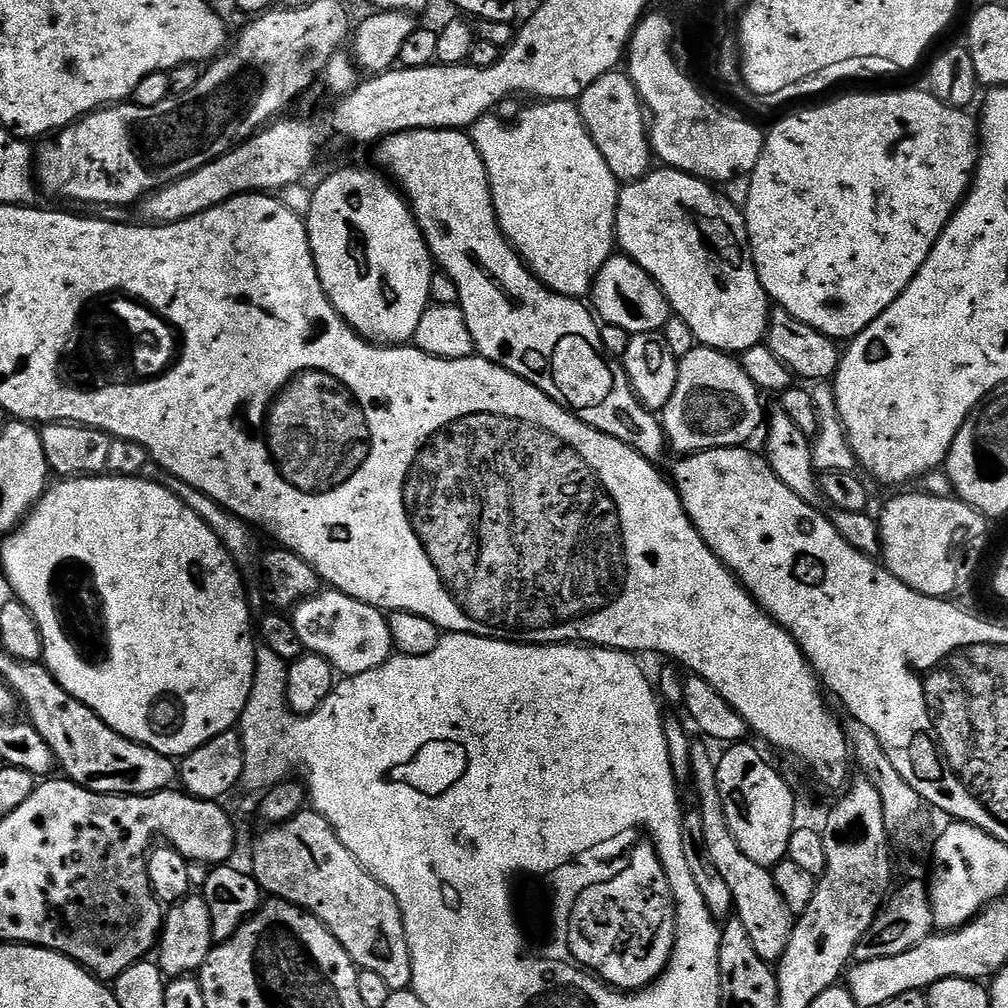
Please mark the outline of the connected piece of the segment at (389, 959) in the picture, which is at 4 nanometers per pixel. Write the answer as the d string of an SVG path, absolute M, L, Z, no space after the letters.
M305 810L284 824L269 827L256 840L256 849L252 852L250 871L260 883L261 889L269 897L285 900L304 911L312 913L328 927L330 934L342 942L346 954L350 954L357 969L374 970L390 986L393 992L403 992L412 986L412 959L408 949L408 939L404 929L404 916L400 912L394 894L382 882L378 882L365 868L342 846L338 834L315 810Z

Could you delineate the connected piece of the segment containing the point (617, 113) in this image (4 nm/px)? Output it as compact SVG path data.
M623 71L602 74L602 78L594 82L594 86L580 95L578 107L594 146L598 146L598 154L606 158L606 166L610 166L617 181L631 182L648 175L654 164L650 124L640 95Z

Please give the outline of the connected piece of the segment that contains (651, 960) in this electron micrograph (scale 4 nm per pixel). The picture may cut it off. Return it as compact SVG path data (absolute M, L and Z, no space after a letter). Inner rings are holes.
M645 846L637 848L635 859L634 868L624 872L620 879L597 885L597 888L584 893L569 925L572 949L575 949L576 956L601 972L602 978L624 991L639 991L643 988L644 980L657 979L667 968L676 941L676 903L660 856Z

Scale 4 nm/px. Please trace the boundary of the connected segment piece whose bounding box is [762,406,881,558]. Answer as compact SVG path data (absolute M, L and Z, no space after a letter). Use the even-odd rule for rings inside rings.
M778 406L773 407L773 412L771 409L767 413L766 432L767 428L768 437L764 440L762 452L768 465L774 470L774 474L778 474L778 478L782 478L782 486L787 486L791 492L798 494L798 498L802 498L802 502L806 502L814 510L823 512L834 526L834 530L838 530L838 534L842 534L842 538L846 538L846 542L850 542L850 546L854 546L854 550L873 558L879 557L881 555L879 523L873 517L871 520L868 512L838 510L830 501L825 500L812 457L813 441L810 437L802 434L802 430L798 430L798 426L794 426L794 421L786 415L786 410L782 410Z

